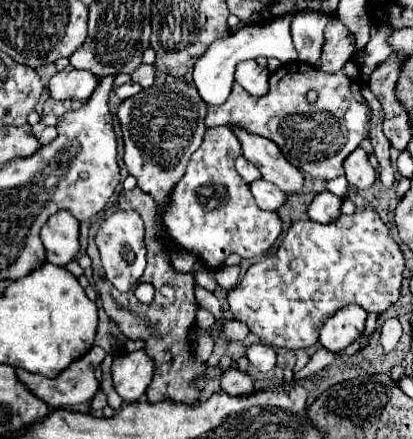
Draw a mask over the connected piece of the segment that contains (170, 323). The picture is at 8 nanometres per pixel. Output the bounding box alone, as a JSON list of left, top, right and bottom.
[87,188,205,402]

